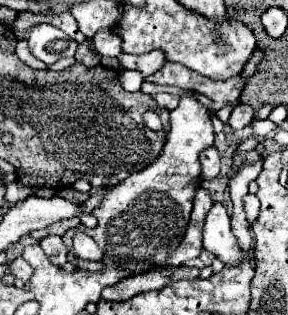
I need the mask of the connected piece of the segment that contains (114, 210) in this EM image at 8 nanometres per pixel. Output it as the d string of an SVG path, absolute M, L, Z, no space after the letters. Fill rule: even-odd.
M184 91L180 95L178 107L170 111L170 131L166 145L154 165L148 165L140 173L132 173L126 181L112 187L104 201L92 211L92 215L98 219L98 225L94 229L78 225L62 235L64 245L68 245L68 261L76 265L76 269L102 271L104 267L120 267L140 273L158 267L180 247L192 211L192 193L196 189L192 181L200 175L198 153L214 143L210 111L194 95L194 91ZM76 231L92 235L92 239L104 251L102 261L84 263L74 257L70 245Z

